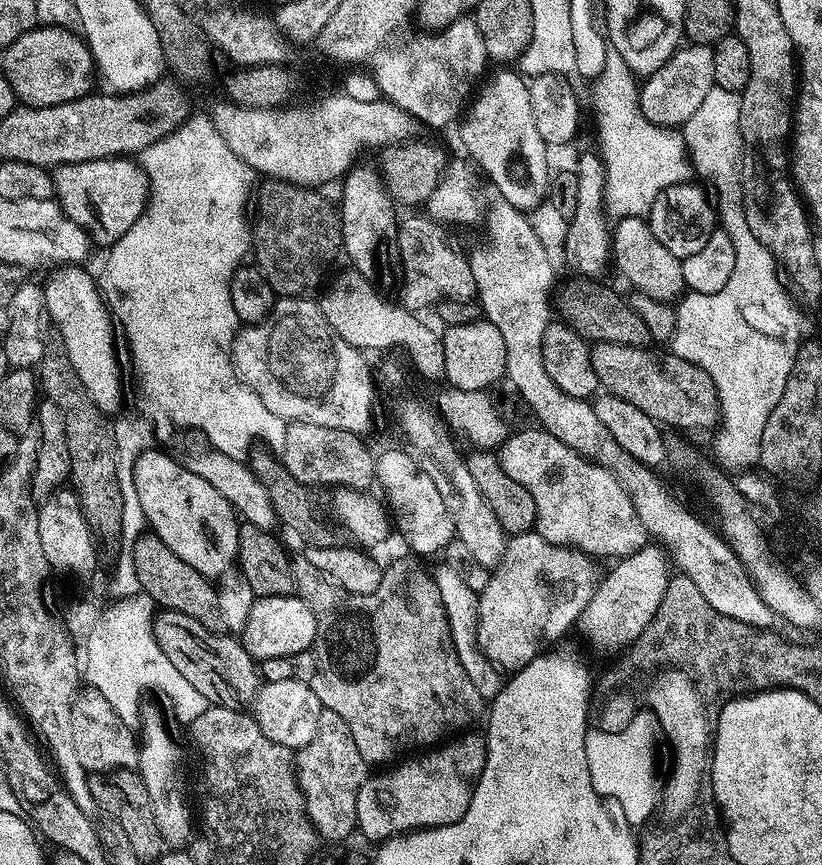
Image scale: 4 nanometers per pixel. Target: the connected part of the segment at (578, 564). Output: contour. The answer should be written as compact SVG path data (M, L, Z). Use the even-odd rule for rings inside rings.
M523 532L509 537L501 564L488 577L486 590L478 596L477 647L501 671L520 671L546 647L560 639L568 627L579 621L590 598L594 598L602 572L596 569L597 561L579 548L547 542L536 532Z

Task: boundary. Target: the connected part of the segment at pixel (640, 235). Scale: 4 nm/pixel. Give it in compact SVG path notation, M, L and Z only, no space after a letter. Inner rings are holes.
M622 216L615 221L612 233L612 255L614 268L617 268L632 283L635 291L650 298L675 301L685 291L683 266L681 261L658 238L654 238L651 223L638 216Z

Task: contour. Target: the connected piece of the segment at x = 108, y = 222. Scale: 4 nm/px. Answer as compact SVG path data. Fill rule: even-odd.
M113 158L64 164L55 169L55 199L64 211L78 226L88 233L93 245L111 246L138 222L148 206L150 187L148 175L139 163L132 158Z

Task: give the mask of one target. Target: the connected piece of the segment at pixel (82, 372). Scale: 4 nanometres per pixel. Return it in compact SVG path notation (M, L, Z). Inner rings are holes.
M60 266L51 273L53 276L48 284L43 285L48 318L55 331L56 328L60 331L60 340L64 343L61 344L62 350L70 358L86 394L90 394L101 412L116 414L120 412L120 360L116 357L118 332L93 273L91 276L84 270L80 266Z

